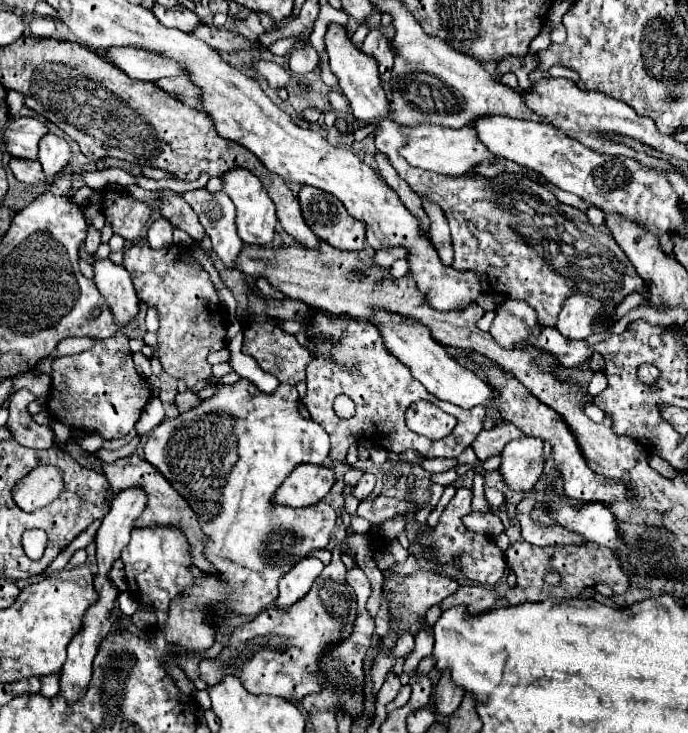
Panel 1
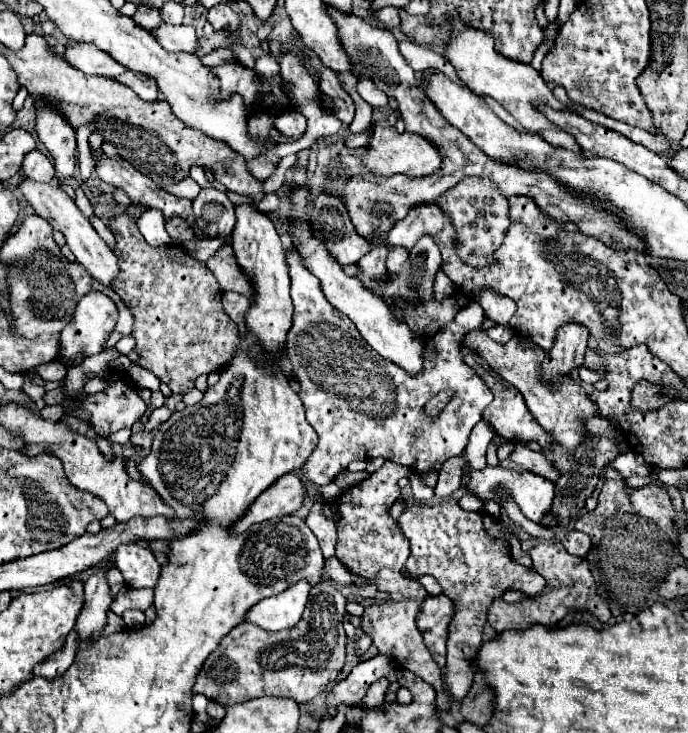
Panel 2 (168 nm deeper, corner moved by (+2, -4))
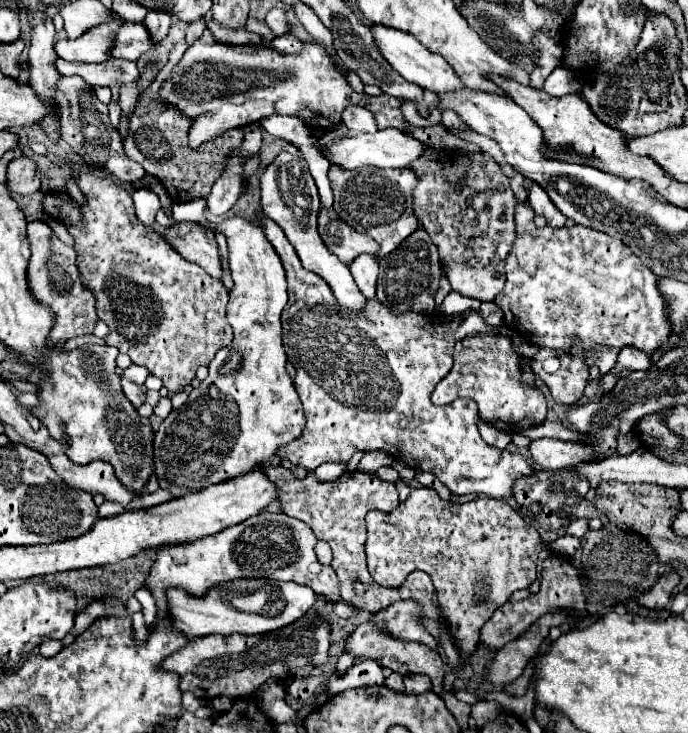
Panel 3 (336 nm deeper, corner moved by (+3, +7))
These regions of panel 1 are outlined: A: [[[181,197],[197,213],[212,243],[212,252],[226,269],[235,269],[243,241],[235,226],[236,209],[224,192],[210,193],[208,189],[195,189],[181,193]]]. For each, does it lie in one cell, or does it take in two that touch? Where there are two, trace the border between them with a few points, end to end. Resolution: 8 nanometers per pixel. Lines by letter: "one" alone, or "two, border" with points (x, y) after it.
A: one

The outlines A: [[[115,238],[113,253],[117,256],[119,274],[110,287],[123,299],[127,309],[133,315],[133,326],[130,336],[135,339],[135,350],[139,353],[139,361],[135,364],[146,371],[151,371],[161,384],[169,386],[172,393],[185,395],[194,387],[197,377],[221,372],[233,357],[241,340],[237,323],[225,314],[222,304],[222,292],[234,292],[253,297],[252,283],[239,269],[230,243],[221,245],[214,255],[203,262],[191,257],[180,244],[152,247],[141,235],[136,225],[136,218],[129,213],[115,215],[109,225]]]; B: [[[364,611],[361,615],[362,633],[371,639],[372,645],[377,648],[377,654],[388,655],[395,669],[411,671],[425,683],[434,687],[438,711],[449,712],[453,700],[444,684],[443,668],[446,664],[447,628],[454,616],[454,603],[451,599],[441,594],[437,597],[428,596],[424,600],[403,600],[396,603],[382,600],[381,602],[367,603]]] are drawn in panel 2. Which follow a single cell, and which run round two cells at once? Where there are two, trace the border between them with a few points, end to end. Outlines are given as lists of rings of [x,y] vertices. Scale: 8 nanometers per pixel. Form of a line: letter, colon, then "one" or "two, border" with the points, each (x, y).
A: two, border (206, 263), (206, 268), (214, 276), (216, 283), (222, 291)
B: two, border (422, 600), (415, 623), (422, 642), (433, 660), (442, 669)

